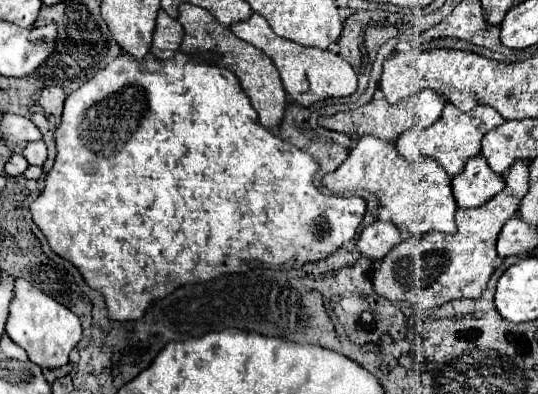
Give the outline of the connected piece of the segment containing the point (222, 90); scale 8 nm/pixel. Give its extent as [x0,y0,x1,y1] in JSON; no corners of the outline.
[29,52,367,320]

